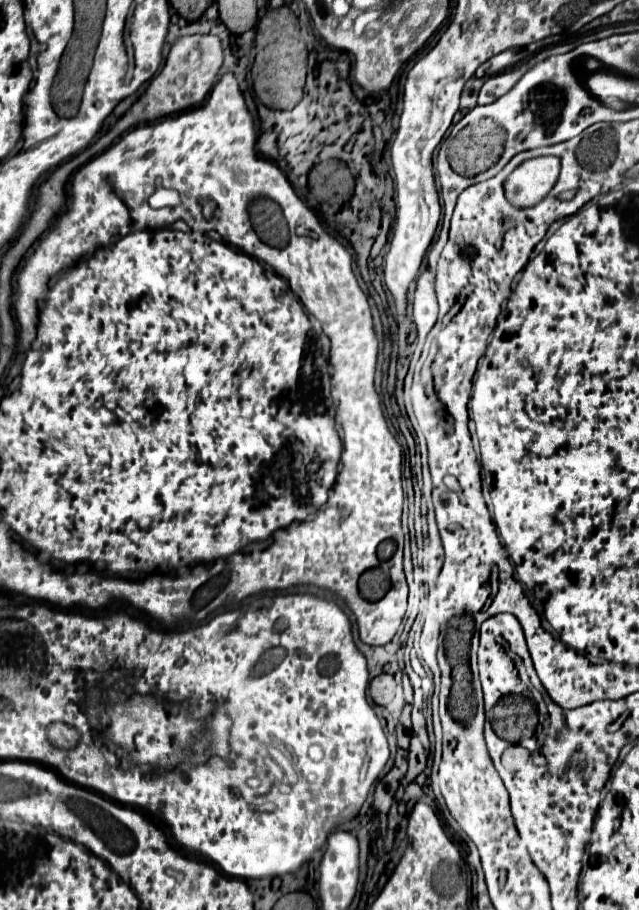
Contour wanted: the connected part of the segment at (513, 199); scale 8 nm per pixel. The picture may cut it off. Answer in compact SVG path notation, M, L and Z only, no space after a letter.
M538 157L524 161L508 175L504 183L508 201L518 207L536 205L554 187L558 173L560 173L558 157Z

